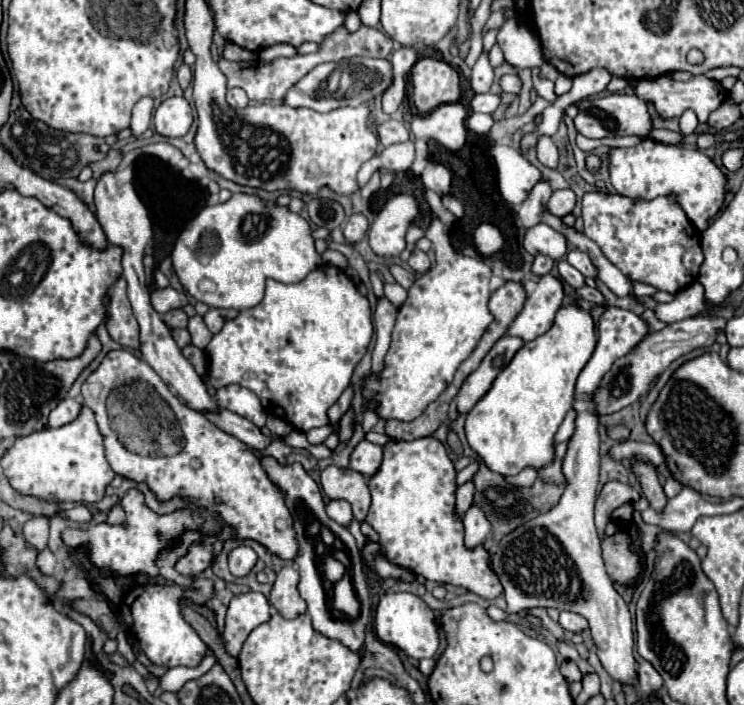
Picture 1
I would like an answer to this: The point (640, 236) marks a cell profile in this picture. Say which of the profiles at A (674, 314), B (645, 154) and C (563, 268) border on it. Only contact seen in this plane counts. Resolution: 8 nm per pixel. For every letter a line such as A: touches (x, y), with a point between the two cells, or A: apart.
A: touches (685, 286)
B: touches (664, 195)
C: apart

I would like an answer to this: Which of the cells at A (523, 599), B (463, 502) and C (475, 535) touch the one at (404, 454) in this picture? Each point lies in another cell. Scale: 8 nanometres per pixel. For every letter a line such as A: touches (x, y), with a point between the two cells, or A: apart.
A: touches (495, 574)
B: touches (454, 505)
C: touches (463, 538)

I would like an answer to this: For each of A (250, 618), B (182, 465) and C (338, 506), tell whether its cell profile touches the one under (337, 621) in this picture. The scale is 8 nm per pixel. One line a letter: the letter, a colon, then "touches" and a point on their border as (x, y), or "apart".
A: apart
B: touches (285, 503)
C: touches (332, 518)

